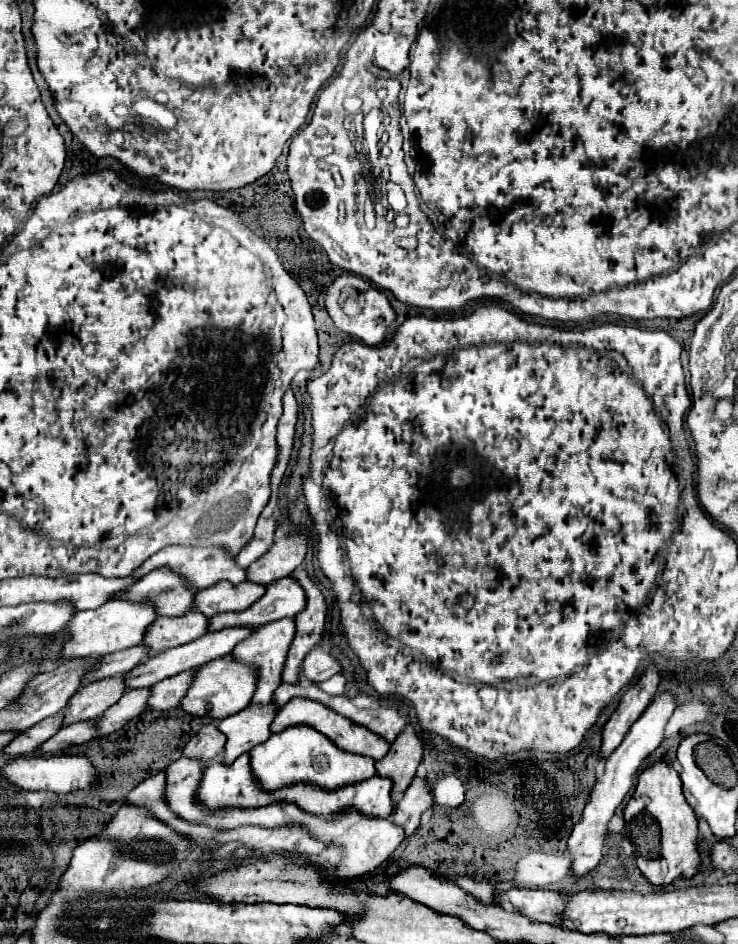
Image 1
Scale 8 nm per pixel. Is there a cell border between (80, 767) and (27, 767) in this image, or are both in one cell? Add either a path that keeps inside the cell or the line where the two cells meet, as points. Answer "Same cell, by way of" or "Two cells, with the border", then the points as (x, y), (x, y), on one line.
Same cell, by way of (53, 768)

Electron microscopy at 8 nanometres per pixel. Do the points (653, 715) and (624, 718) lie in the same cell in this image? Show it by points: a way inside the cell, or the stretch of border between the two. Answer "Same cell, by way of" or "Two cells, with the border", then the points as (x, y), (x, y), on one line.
Two cells, with the border (602, 760), (608, 759), (610, 754), (620, 746), (626, 734), (634, 725), (634, 722), (638, 721), (638, 718), (650, 705), (653, 697), (657, 695)

